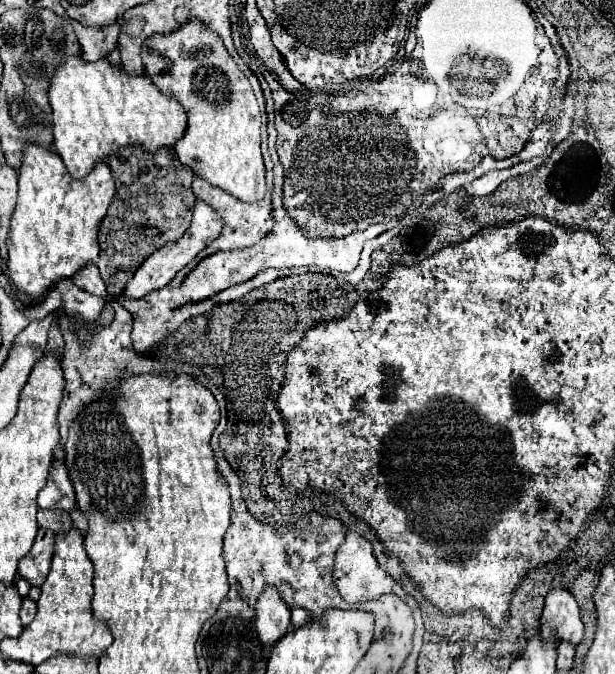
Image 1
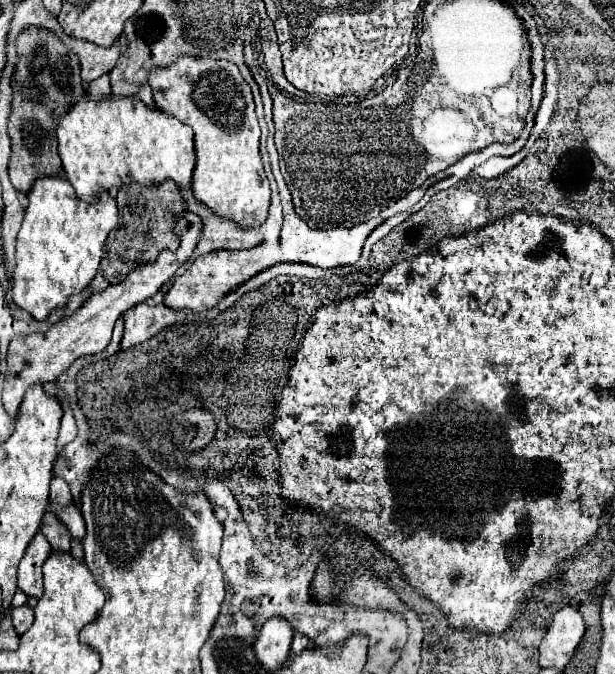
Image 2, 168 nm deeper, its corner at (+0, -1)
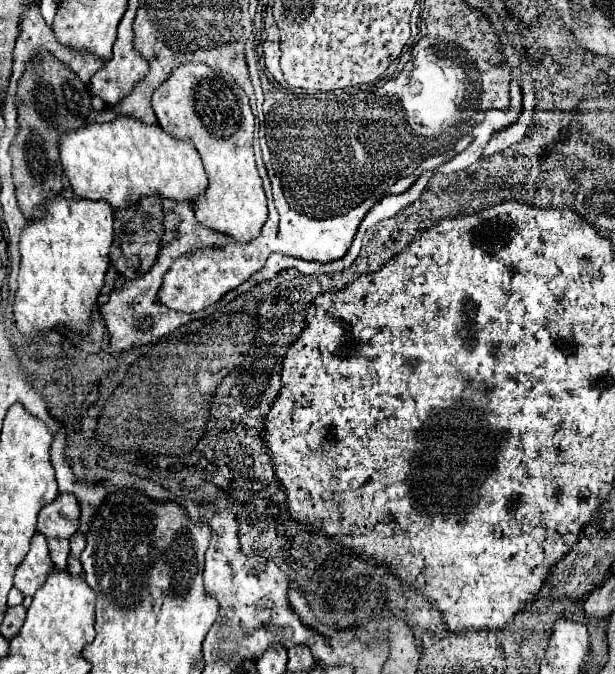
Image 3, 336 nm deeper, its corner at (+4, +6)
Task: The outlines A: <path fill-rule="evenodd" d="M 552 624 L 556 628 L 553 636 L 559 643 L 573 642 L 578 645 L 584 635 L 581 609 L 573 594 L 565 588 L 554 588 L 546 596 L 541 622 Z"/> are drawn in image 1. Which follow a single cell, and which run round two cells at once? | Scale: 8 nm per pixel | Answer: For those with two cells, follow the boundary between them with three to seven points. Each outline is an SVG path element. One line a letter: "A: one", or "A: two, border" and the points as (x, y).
A: one

